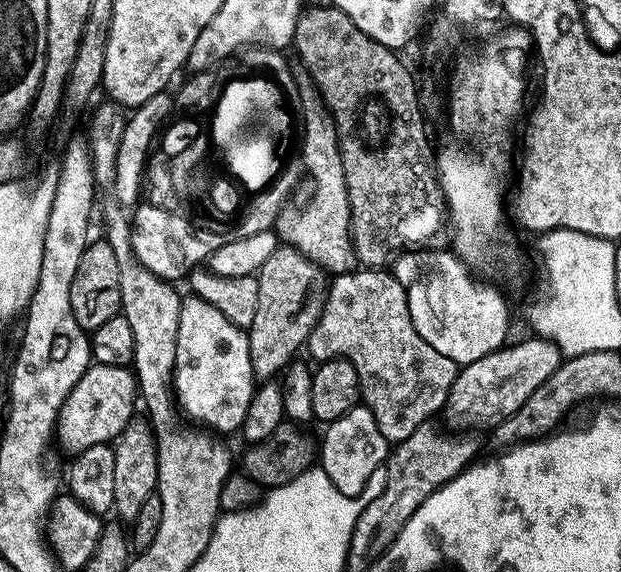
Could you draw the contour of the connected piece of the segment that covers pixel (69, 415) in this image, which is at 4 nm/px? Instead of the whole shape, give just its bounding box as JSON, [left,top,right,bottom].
[56,363,138,453]

